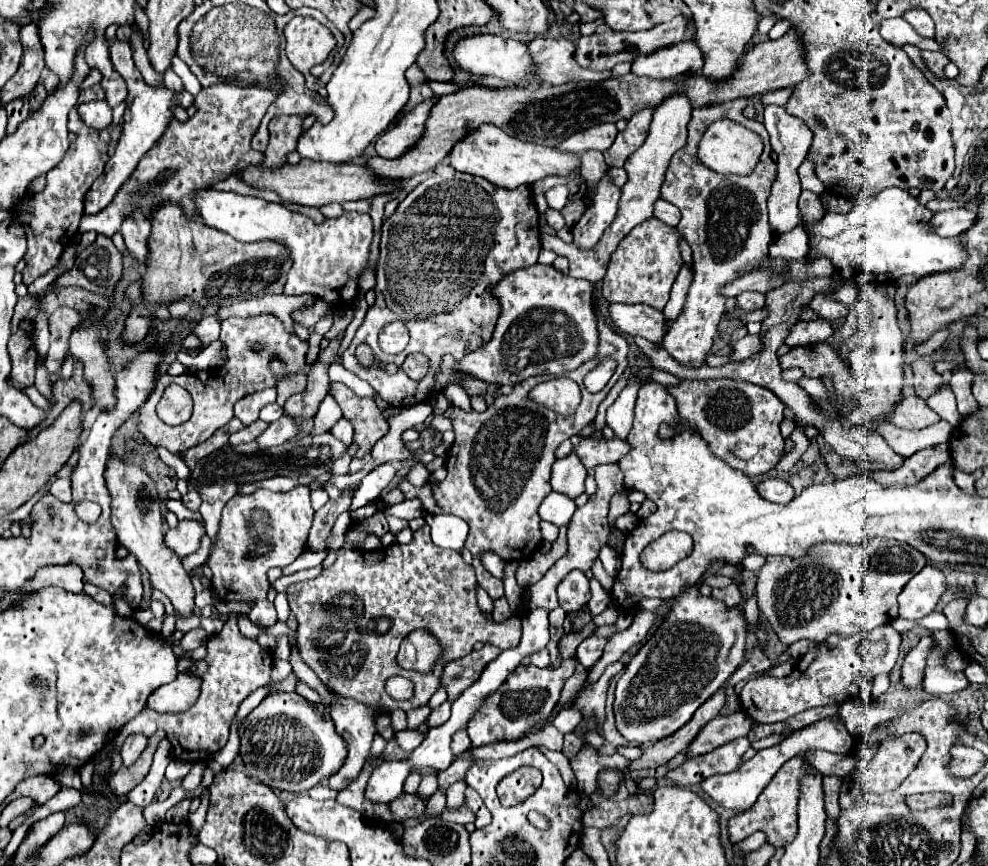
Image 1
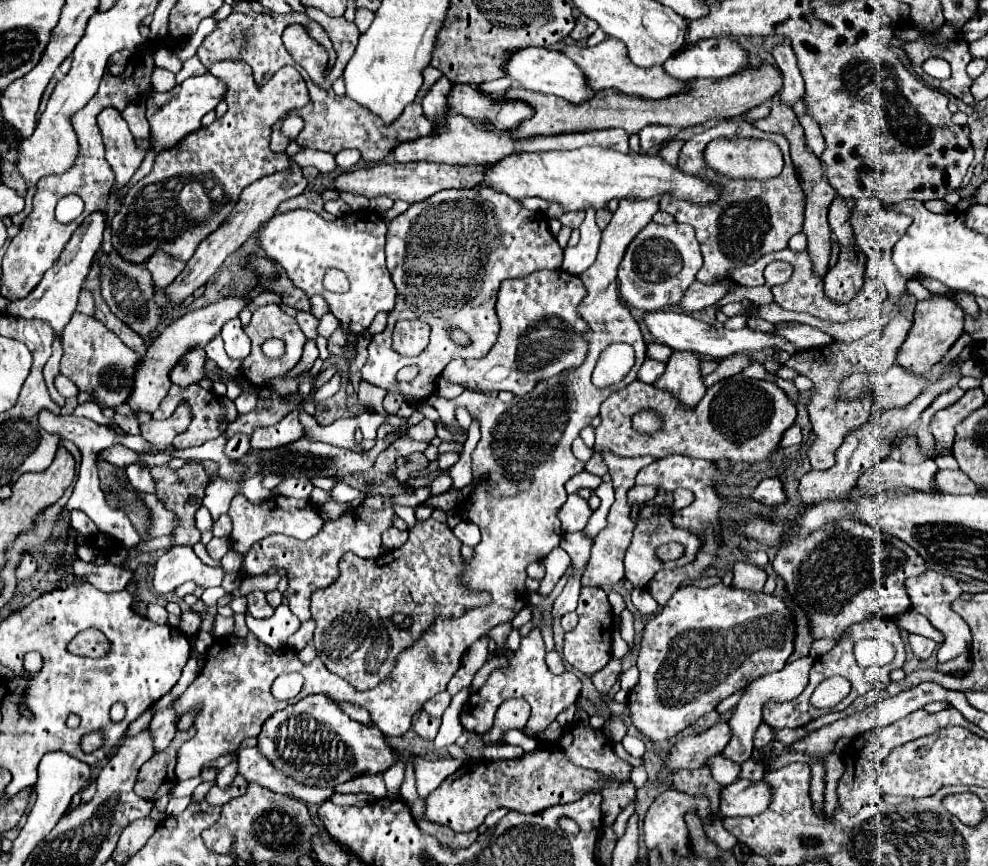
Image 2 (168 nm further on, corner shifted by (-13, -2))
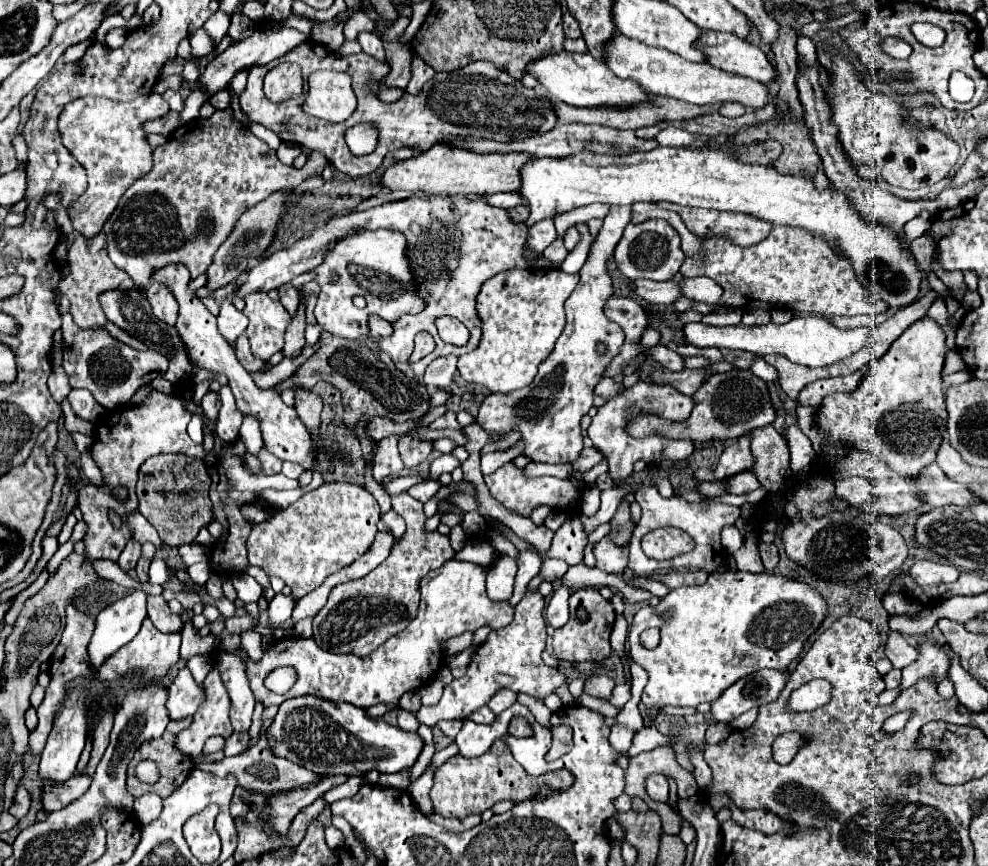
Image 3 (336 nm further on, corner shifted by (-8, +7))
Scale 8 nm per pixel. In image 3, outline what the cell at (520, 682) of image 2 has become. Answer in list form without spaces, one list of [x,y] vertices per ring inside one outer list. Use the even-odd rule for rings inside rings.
[[[528,590],[514,608],[514,620],[506,628],[492,630],[488,634],[488,638],[474,650],[466,674],[444,686],[444,694],[438,704],[420,706],[414,714],[416,720],[430,728],[440,720],[462,720],[470,716],[476,708],[486,706],[488,700],[498,692],[498,688],[526,692],[542,700],[544,696],[552,694],[560,684],[564,684],[564,674],[546,666],[541,659],[541,653],[546,647],[546,622],[542,618],[544,604],[544,596],[538,590]]]

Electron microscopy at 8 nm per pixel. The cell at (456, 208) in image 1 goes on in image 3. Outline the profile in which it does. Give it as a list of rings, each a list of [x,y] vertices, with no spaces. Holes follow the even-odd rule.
[[[414,196],[408,200],[388,202],[370,210],[362,212],[350,212],[344,216],[336,216],[328,220],[324,226],[316,228],[310,236],[296,240],[290,248],[284,248],[280,252],[274,252],[270,258],[258,262],[250,274],[248,280],[236,290],[236,296],[244,298],[250,292],[268,292],[272,288],[278,288],[282,284],[288,284],[292,278],[314,270],[318,264],[322,264],[322,258],[326,256],[326,250],[330,250],[330,242],[338,242],[338,238],[346,238],[346,234],[354,234],[354,230],[378,230],[378,228],[390,228],[398,230],[408,240],[408,258],[414,270],[414,282],[418,286],[418,292],[426,300],[426,310],[416,316],[402,316],[398,322],[394,322],[394,334],[388,338],[380,338],[378,346],[382,352],[386,352],[392,360],[408,362],[412,350],[414,350],[414,336],[422,330],[430,332],[436,340],[436,350],[422,358],[420,362],[412,362],[412,370],[418,376],[424,374],[426,366],[446,354],[462,356],[478,346],[478,340],[482,336],[480,320],[476,314],[476,296],[488,278],[496,276],[498,272],[510,270],[510,268],[546,268],[550,262],[540,256],[534,264],[526,262],[526,224],[514,224],[504,208],[488,206],[484,200],[468,200],[466,196]],[[438,316],[454,316],[458,318],[470,332],[470,340],[464,346],[452,346],[446,344],[436,330],[436,318]]]

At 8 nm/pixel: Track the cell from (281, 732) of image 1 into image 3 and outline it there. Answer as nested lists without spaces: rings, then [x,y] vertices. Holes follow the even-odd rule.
[[[300,696],[280,704],[270,726],[270,746],[280,758],[288,758],[316,774],[364,776],[370,770],[394,774],[414,766],[424,740],[418,732],[406,732],[380,718],[370,718],[366,710],[350,704],[334,704],[316,696]]]

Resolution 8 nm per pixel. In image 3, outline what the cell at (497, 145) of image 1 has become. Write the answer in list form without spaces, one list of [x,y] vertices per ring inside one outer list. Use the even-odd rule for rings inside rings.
[[[656,148],[650,152],[636,152],[630,156],[600,156],[594,152],[578,152],[568,158],[534,158],[522,168],[522,196],[530,204],[530,216],[526,220],[532,226],[538,220],[552,218],[560,212],[570,212],[580,206],[588,206],[594,202],[608,204],[608,206],[622,206],[622,204],[636,204],[636,202],[674,202],[680,206],[692,208],[712,208],[722,212],[738,212],[750,214],[758,220],[770,222],[772,226],[790,226],[802,228],[810,234],[824,238],[832,250],[838,250],[846,260],[850,260],[852,270],[862,286],[870,290],[876,298],[882,298],[888,308],[902,308],[914,302],[920,294],[922,284],[922,268],[918,266],[910,244],[902,240],[902,232],[896,232],[880,222],[864,220],[856,214],[852,202],[834,188],[818,190],[812,180],[804,176],[790,176],[780,174],[770,166],[746,164],[740,162],[720,148]]]

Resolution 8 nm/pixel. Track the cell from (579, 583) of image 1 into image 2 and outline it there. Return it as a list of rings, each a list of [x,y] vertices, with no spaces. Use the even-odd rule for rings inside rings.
[[[581,587],[579,605],[577,605],[579,623],[573,631],[569,631],[565,635],[563,659],[571,667],[585,673],[587,677],[593,677],[611,659],[611,633],[613,633],[613,615],[611,613],[613,611],[611,611],[611,605],[607,601],[607,593],[601,587]]]

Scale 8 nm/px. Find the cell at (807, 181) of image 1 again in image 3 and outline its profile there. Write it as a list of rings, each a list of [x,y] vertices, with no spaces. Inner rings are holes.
[[[798,36],[798,54],[808,66],[816,66],[816,44],[808,36]]]

